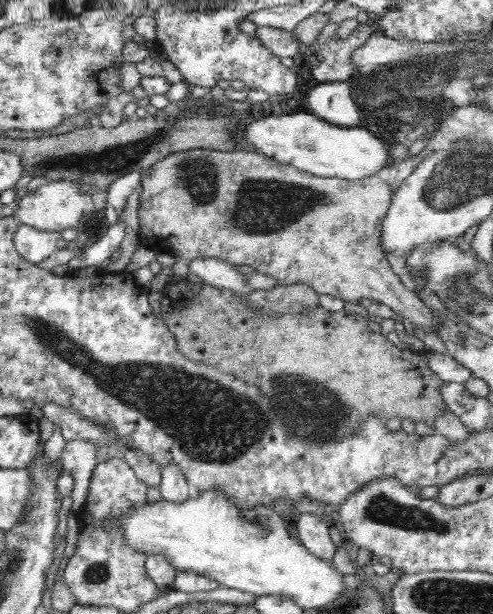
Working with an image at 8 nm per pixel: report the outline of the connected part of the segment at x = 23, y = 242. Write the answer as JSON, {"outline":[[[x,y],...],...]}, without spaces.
{"outline":[[[20,225],[16,232],[18,253],[26,260],[40,264],[58,250],[59,232],[42,231],[30,226]]]}

